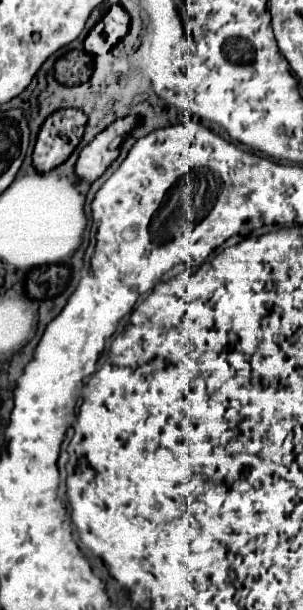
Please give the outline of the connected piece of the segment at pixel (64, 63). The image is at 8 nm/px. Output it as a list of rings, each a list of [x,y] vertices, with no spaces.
[[[70,50],[56,60],[56,80],[64,86],[78,86],[92,76],[94,60],[84,50]]]

